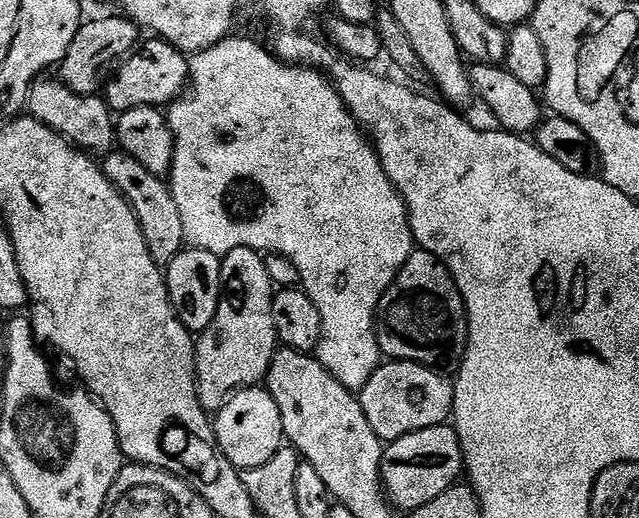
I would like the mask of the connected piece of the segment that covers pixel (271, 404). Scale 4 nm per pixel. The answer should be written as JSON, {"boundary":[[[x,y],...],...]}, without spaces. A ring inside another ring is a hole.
{"boundary":[[[262,386],[244,387],[235,392],[214,416],[213,438],[234,467],[248,471],[257,465],[265,465],[265,461],[269,461],[269,457],[273,457],[273,453],[277,453],[285,443],[281,409],[277,409],[277,401],[273,401],[273,397]]]}

